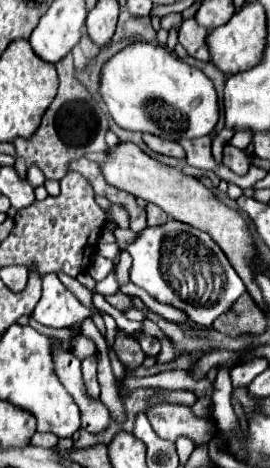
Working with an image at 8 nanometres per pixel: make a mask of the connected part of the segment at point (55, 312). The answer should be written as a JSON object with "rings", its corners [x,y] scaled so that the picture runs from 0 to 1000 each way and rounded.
{"rings":[[[200,583],[156,592],[156,635],[119,669],[119,677],[193,703],[296,694],[311,682],[341,677],[348,667],[381,673],[378,662],[341,662],[311,656]]]}

